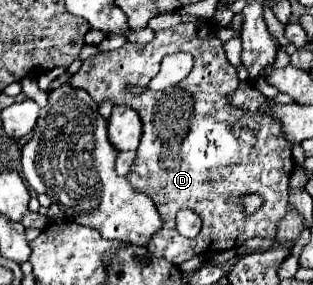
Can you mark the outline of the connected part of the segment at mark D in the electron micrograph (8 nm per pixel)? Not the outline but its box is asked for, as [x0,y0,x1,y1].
[70,23,294,267]

